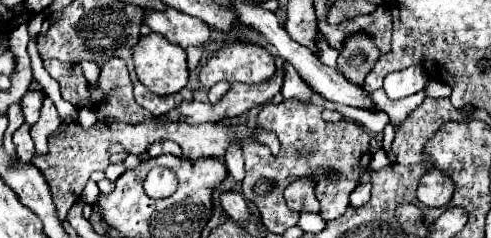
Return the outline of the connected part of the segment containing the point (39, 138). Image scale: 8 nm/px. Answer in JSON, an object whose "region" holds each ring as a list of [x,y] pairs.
{"region":[[[35,78],[31,81],[29,90],[41,90],[45,94],[39,120],[30,128],[35,153],[40,156],[45,156],[48,152],[49,135],[58,128],[61,121],[54,104]]]}

